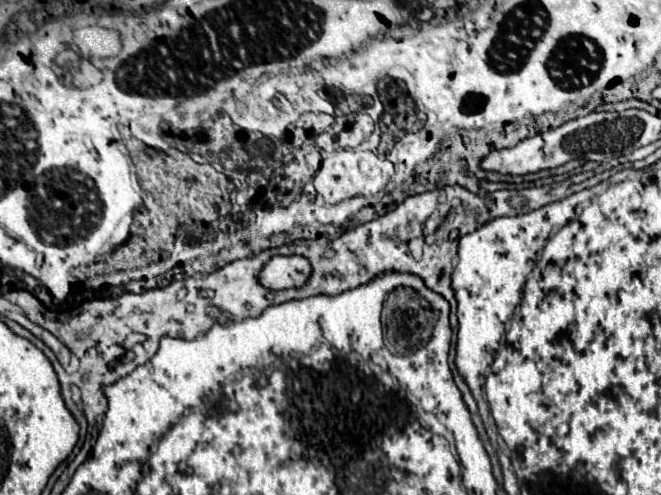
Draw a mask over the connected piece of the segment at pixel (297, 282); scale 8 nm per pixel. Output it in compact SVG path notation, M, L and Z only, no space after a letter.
M275 255L271 257L263 269L259 271L257 279L263 287L271 291L283 291L291 287L301 287L311 275L311 265L307 259L299 255Z

